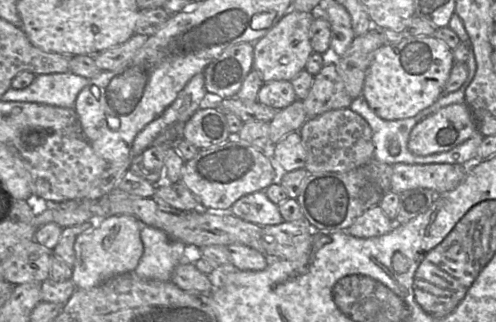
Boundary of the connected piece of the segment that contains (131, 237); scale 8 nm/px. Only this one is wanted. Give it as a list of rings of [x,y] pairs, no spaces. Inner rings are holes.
[[[111,215],[78,235],[74,243],[75,263],[71,276],[76,289],[95,287],[114,276],[133,272],[143,255],[141,228],[141,222],[132,215]]]

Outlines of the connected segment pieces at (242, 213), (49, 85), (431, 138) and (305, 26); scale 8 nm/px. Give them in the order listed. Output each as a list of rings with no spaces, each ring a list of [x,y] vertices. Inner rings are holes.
[[[265,190],[242,196],[229,211],[234,216],[261,227],[281,224],[284,221],[278,205],[266,196]]]
[[[72,72],[37,75],[26,88],[9,88],[1,101],[34,102],[73,108],[80,91],[89,79]]]
[[[465,102],[449,104],[418,122],[410,132],[409,150],[420,156],[446,152],[478,132]]]
[[[290,9],[266,35],[253,44],[253,69],[260,74],[264,83],[274,80],[291,81],[305,69],[306,62],[313,53],[309,30],[315,15],[316,13]]]

